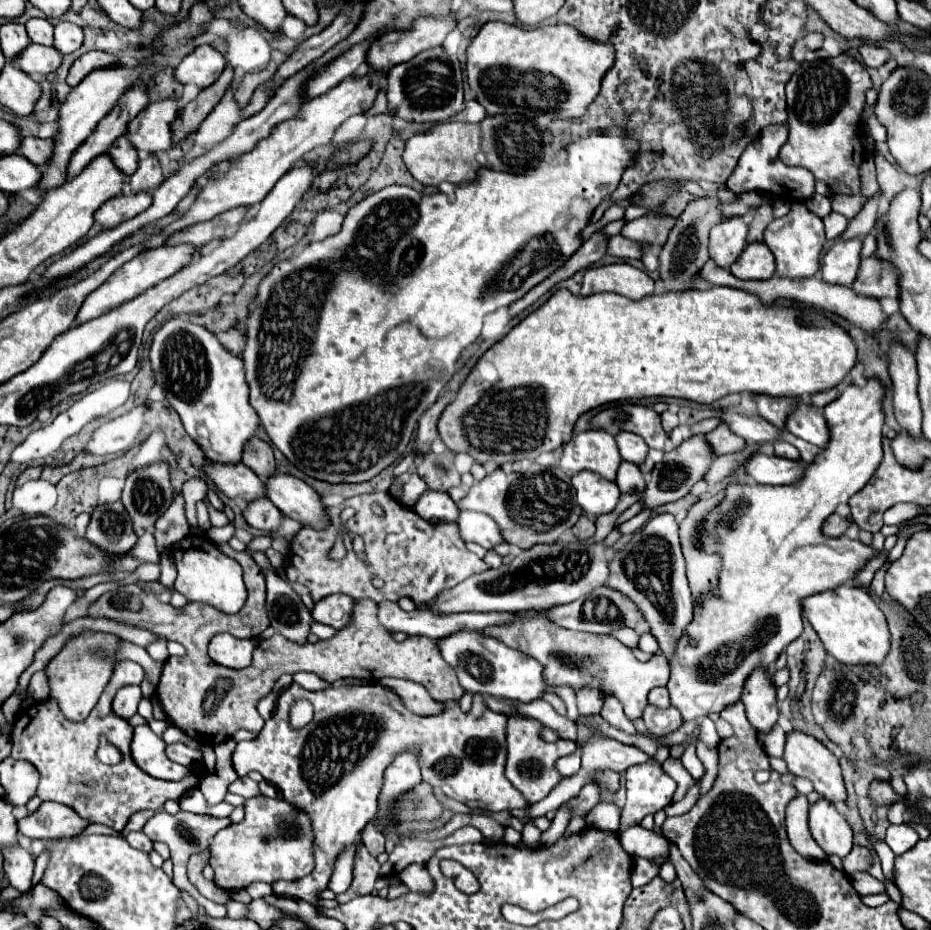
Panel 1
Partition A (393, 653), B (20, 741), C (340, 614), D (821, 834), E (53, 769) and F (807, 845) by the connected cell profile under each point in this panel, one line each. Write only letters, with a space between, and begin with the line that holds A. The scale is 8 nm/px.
A
B E
C
D
F

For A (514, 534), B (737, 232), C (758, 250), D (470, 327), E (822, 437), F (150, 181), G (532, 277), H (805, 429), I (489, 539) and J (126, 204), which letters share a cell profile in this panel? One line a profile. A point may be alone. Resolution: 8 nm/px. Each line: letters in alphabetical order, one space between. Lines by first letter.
A
B
C
D G
E H
F
I
J

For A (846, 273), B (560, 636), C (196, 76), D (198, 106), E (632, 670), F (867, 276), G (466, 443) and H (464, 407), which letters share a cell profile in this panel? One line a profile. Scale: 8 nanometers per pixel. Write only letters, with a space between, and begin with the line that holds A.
A
B E
C
D
F
G H

